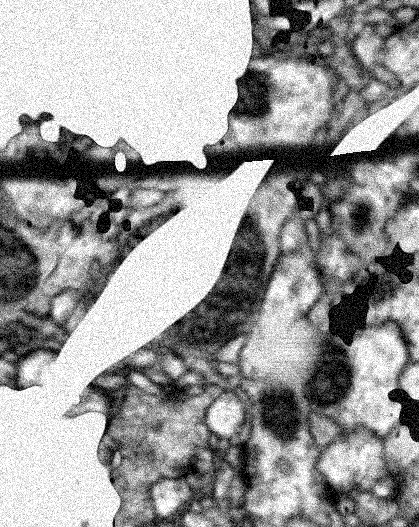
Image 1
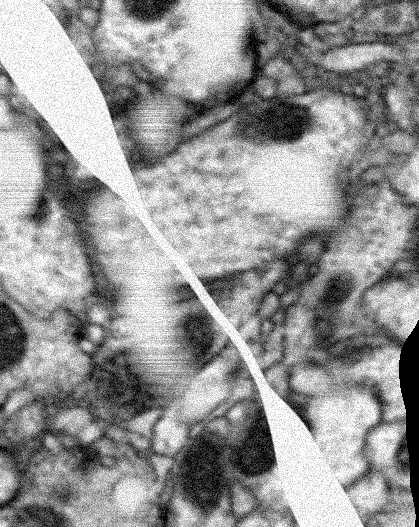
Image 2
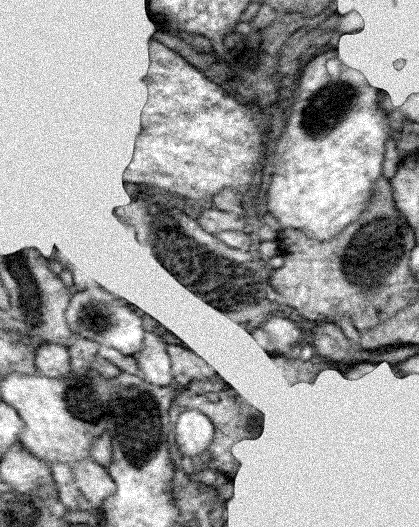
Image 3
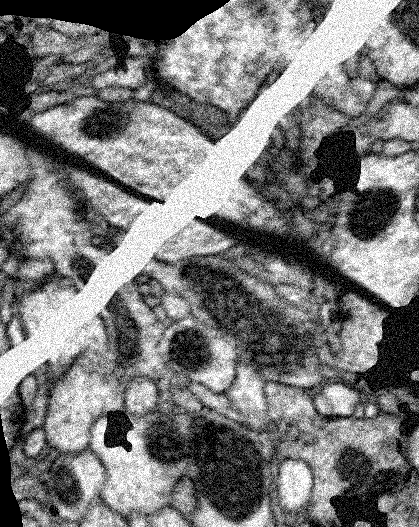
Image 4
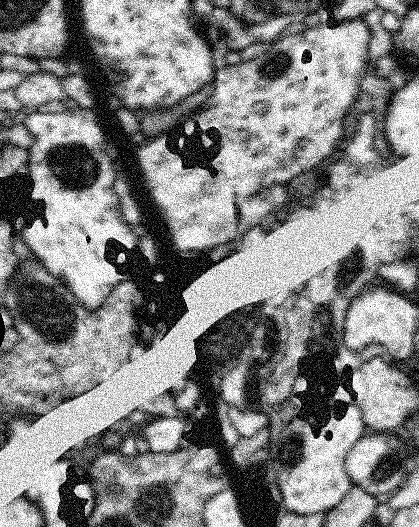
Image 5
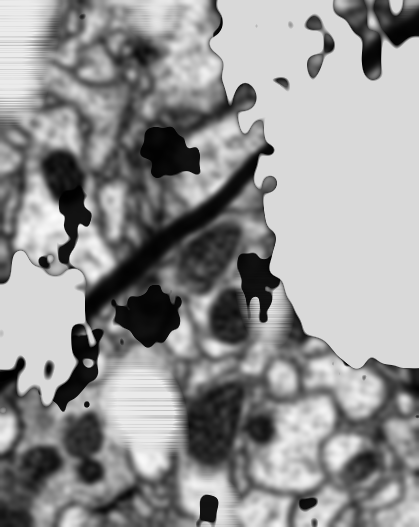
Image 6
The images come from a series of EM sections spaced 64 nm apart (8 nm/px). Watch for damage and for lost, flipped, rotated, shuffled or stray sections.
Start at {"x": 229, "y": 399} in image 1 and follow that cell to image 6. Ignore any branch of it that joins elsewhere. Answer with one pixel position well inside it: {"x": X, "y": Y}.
{"x": 151, "y": 456}

